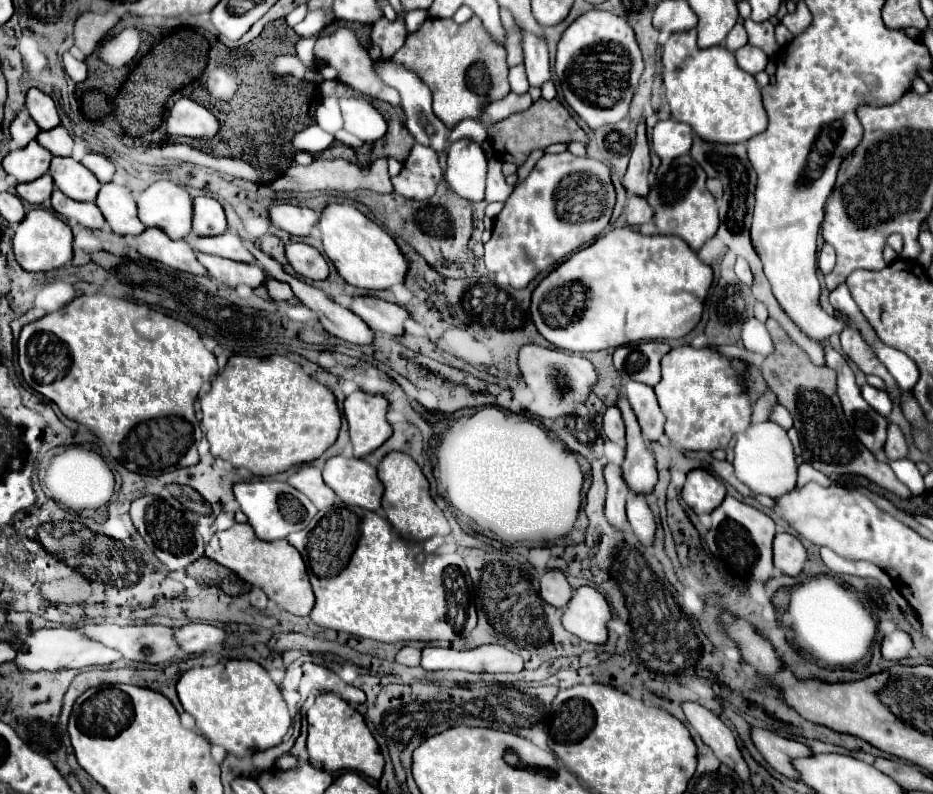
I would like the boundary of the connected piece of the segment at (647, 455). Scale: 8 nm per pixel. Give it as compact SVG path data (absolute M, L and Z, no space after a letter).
M626 397L618 401L618 407L626 423L626 457L622 463L624 481L628 483L628 489L634 495L650 495L658 481L656 461L642 441L636 415L632 413L632 407Z

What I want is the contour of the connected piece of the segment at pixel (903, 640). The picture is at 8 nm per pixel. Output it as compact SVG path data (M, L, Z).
M894 631L894 633L886 635L880 645L882 657L890 659L890 661L898 661L898 659L906 657L910 649L912 649L912 639L904 631Z

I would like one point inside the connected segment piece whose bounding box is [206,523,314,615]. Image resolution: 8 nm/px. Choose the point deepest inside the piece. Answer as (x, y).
(277, 568)

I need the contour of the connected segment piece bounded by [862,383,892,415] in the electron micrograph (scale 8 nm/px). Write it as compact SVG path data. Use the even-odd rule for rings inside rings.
M868 383L862 387L862 397L864 397L876 411L880 411L882 415L888 415L890 409L892 409L892 403L890 403L888 393L886 393L886 391L880 391L880 389L876 389L876 387L868 385Z

